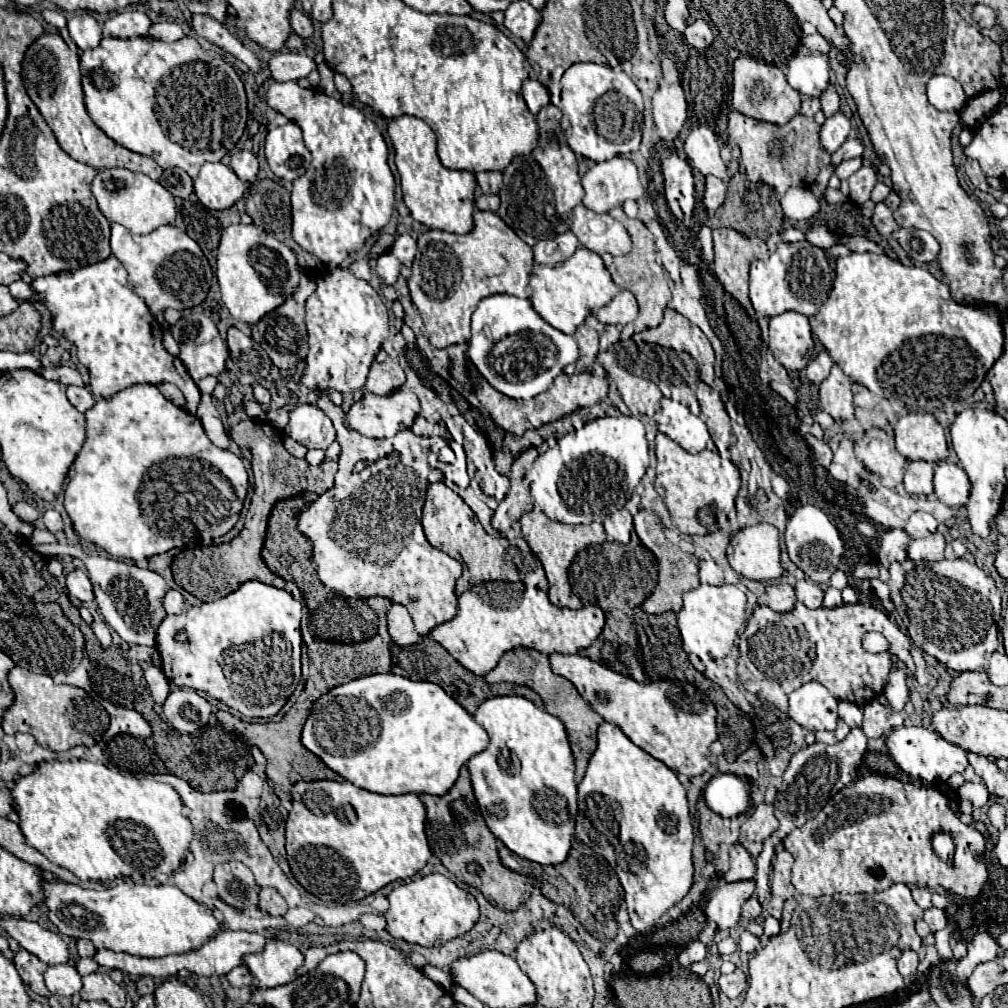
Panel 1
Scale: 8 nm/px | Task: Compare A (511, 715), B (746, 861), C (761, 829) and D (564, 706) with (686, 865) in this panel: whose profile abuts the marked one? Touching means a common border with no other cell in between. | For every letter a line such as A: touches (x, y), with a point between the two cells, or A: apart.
A: touches (577, 792)
B: apart
C: apart
D: touches (597, 743)

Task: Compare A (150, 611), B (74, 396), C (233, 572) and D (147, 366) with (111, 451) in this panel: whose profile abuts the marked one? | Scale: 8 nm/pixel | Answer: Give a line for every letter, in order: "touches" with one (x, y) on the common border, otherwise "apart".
A: touches (118, 559)
B: touches (90, 407)
C: touches (197, 546)
D: touches (126, 388)

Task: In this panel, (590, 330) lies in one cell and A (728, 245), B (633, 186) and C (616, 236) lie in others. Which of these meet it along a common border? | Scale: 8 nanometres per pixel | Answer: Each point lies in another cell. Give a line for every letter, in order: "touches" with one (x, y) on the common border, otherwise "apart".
A: apart
B: apart
C: apart

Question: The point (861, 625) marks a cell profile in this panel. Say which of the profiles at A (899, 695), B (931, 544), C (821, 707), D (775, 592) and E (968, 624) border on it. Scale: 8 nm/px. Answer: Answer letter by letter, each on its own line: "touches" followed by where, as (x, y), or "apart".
A: touches (890, 667)
B: apart
C: touches (824, 686)
D: touches (779, 611)
E: touches (910, 639)

